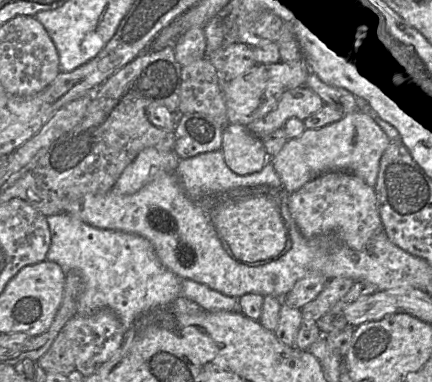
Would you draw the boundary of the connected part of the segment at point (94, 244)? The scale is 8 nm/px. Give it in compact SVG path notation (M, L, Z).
M59 213L51 216L46 216L46 219L50 231L50 247L46 255L46 260L58 264L64 273L67 273L70 270L77 270L81 275L84 283L84 290L77 301L77 312L76 312L77 315L79 316L89 315L100 308L109 308L117 315L117 317L121 321L124 327L124 337L125 337L126 331L128 331L128 329L133 325L135 319L137 319L140 315L153 308L169 305L179 295L181 295L182 279L163 266L163 264L158 259L152 244L144 237L122 231L95 228L83 222L82 220L66 213Z

